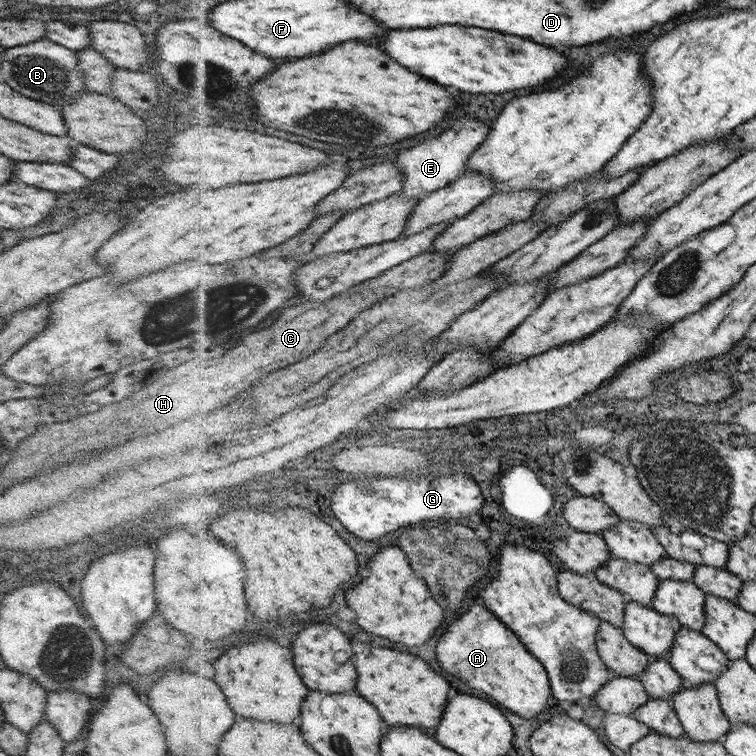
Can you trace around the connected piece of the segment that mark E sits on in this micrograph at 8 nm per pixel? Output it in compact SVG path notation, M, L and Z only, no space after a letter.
M458 118L454 125L444 129L440 137L423 141L420 145L401 152L396 161L405 174L405 187L401 194L406 198L426 198L451 184L467 169L467 162L475 150L483 144L490 132L490 123L482 124L472 118Z

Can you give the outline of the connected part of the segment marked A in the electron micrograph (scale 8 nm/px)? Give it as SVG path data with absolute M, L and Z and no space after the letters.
M476 601L439 639L438 658L446 672L462 678L466 686L484 692L522 718L536 718L548 704L551 682L546 667L524 646L523 641L482 602Z

